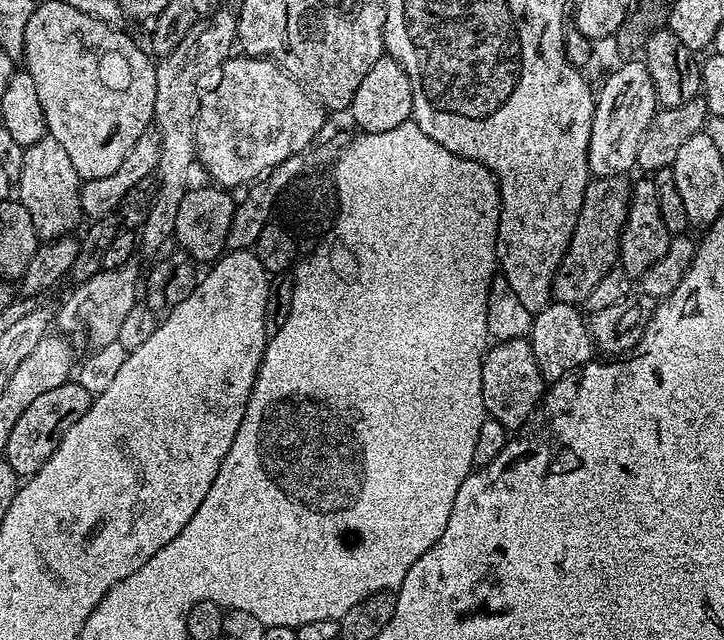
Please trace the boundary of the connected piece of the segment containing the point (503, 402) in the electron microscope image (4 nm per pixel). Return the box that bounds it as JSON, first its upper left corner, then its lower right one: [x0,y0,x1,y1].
[482,339,546,430]

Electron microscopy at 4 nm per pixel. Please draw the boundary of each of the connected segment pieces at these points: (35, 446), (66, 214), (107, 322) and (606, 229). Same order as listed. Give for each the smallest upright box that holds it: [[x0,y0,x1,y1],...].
[[2,382,93,478],[18,134,80,241],[54,262,142,348],[552,176,632,306]]

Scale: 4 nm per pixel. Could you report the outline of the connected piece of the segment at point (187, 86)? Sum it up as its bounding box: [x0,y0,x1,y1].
[138,10,237,252]

